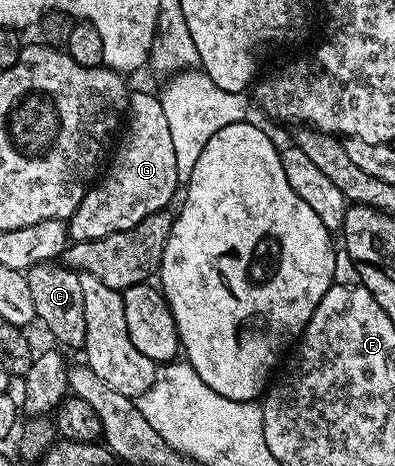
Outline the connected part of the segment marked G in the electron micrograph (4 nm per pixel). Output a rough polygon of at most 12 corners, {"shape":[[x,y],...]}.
{"shape":[[160,95],[128,97],[125,147],[67,220],[77,243],[134,229],[181,186]]}

